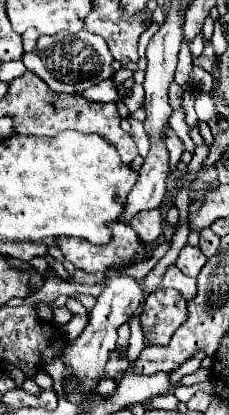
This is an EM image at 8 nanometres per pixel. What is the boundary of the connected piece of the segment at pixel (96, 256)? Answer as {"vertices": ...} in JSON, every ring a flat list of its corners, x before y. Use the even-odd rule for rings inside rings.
{"vertices":[[116,222,112,230,112,242,96,246,84,240,58,238,56,246,62,250,62,256,84,272,108,272,112,266,142,262,148,260,148,250,136,236,136,232,124,224]]}

